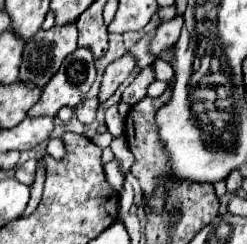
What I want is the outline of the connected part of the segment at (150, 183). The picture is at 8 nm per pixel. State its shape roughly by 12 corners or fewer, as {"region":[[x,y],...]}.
{"region":[[144,97],[126,117],[130,171],[144,199],[166,175],[166,155],[154,125],[156,109],[168,101]]}

